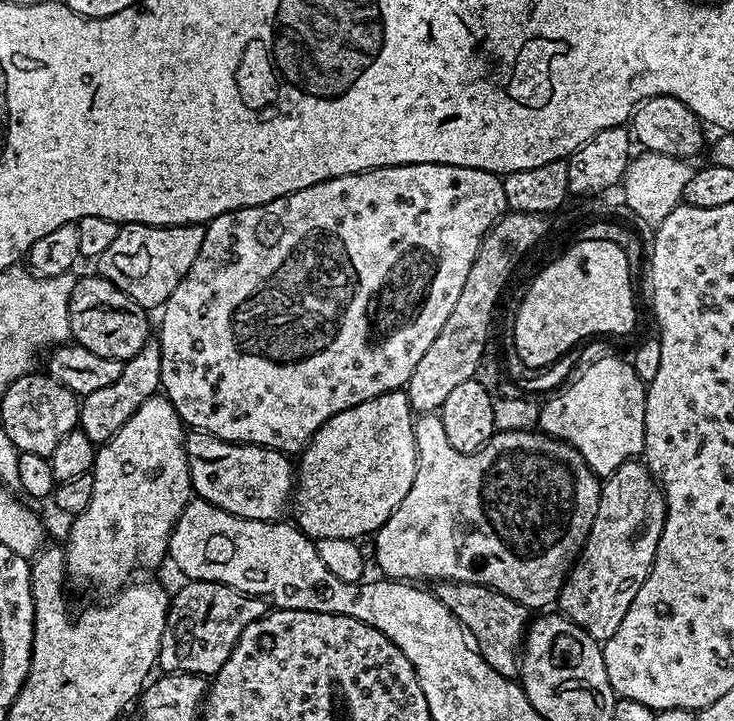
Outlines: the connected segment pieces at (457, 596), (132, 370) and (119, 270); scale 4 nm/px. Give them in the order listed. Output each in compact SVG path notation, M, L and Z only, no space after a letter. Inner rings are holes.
M440 582L435 585L434 591L436 597L448 607L450 614L454 614L460 625L468 629L468 635L472 637L482 658L486 658L486 662L490 662L498 674L515 677L520 670L524 634L530 623L530 609L514 602L514 598L506 598L506 594L481 584Z
M150 338L130 359L124 361L122 374L118 374L118 379L110 382L110 386L102 386L102 390L94 390L94 394L83 397L80 406L80 422L78 427L84 431L86 438L98 446L105 444L126 422L130 419L130 414L142 406L154 395L161 391L160 375L162 374L162 350L160 341Z
M125 224L118 238L107 250L95 257L95 271L104 276L118 290L134 298L145 310L159 309L174 294L174 286L194 266L198 250L202 250L204 228L198 224L179 224L169 228L155 228L149 224Z

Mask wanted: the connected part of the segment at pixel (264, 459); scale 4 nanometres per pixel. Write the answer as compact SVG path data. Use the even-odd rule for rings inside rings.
M195 430L187 433L184 441L188 469L190 470L190 482L192 491L197 497L210 502L216 508L226 510L238 518L247 520L270 520L279 521L284 511L289 511L290 497L294 492L294 464L292 464L285 453L258 446L257 444L235 444L226 442L209 432L197 432Z

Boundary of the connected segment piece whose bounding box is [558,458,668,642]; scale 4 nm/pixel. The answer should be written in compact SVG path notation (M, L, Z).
M639 459L628 460L614 474L610 474L600 490L598 514L592 523L590 534L586 538L575 564L568 570L568 577L560 587L558 601L559 611L570 618L582 630L586 630L597 642L609 640L622 626L622 618L626 618L626 610L630 610L630 602L634 602L634 594L646 582L648 571L652 569L654 554L658 550L658 538L662 534L662 526L668 517L668 507L664 501L664 489L648 471L648 465Z

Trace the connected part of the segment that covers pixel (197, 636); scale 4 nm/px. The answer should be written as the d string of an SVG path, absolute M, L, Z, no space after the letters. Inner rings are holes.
M188 580L170 596L168 624L160 643L159 667L164 672L189 672L211 678L230 658L242 630L266 611L259 596L249 596L213 580Z

